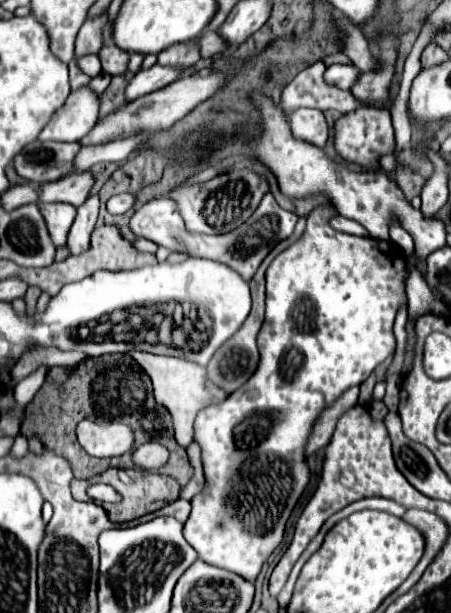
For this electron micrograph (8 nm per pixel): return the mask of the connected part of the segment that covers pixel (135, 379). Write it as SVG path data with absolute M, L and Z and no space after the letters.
M102 355L96 359L84 359L76 367L70 369L70 375L64 383L46 381L40 391L34 395L34 399L26 407L26 417L22 421L20 433L26 437L36 435L42 445L50 447L54 453L62 453L72 465L76 479L90 479L94 475L104 473L108 467L126 467L124 461L130 465L130 457L118 459L94 459L84 449L80 449L80 443L76 439L76 425L82 419L94 419L94 421L120 421L124 419L126 425L132 427L136 435L136 443L146 441L158 441L170 451L168 463L160 469L160 473L166 473L174 477L180 485L186 485L194 473L186 449L180 447L174 439L174 425L170 413L154 401L152 393L152 381L146 375L144 369L138 367L138 363L130 355Z

